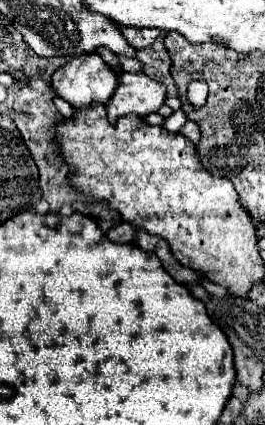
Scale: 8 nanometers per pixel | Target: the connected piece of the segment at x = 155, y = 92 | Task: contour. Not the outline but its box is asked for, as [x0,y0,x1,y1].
[105,73,165,123]

